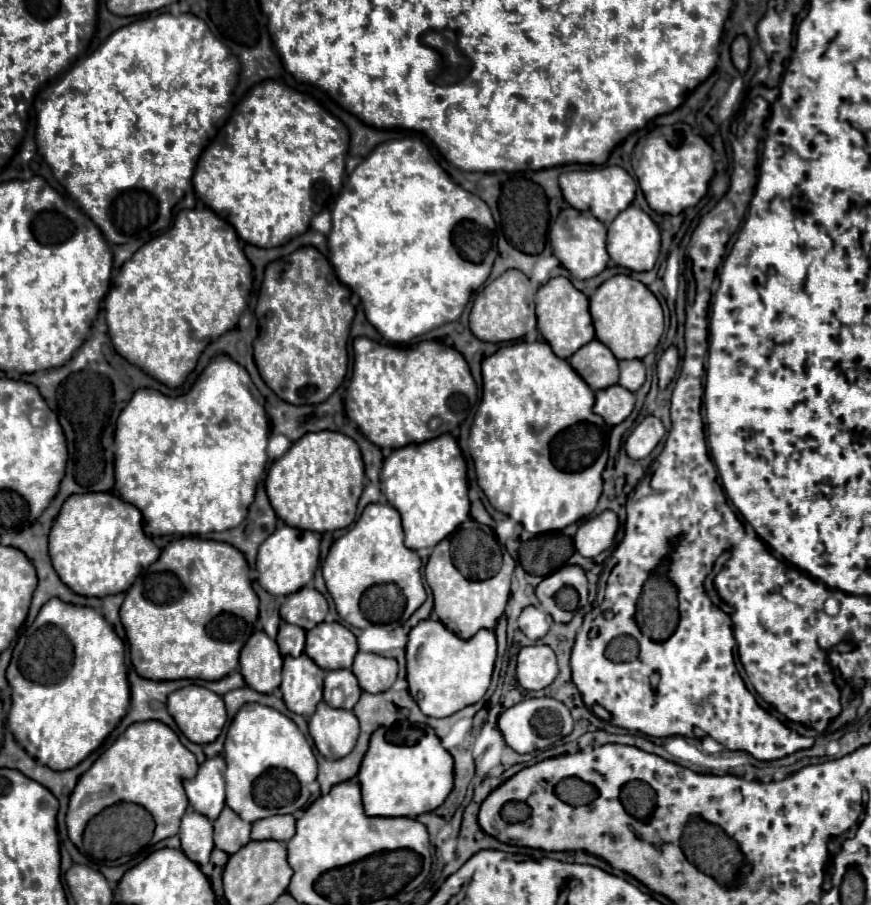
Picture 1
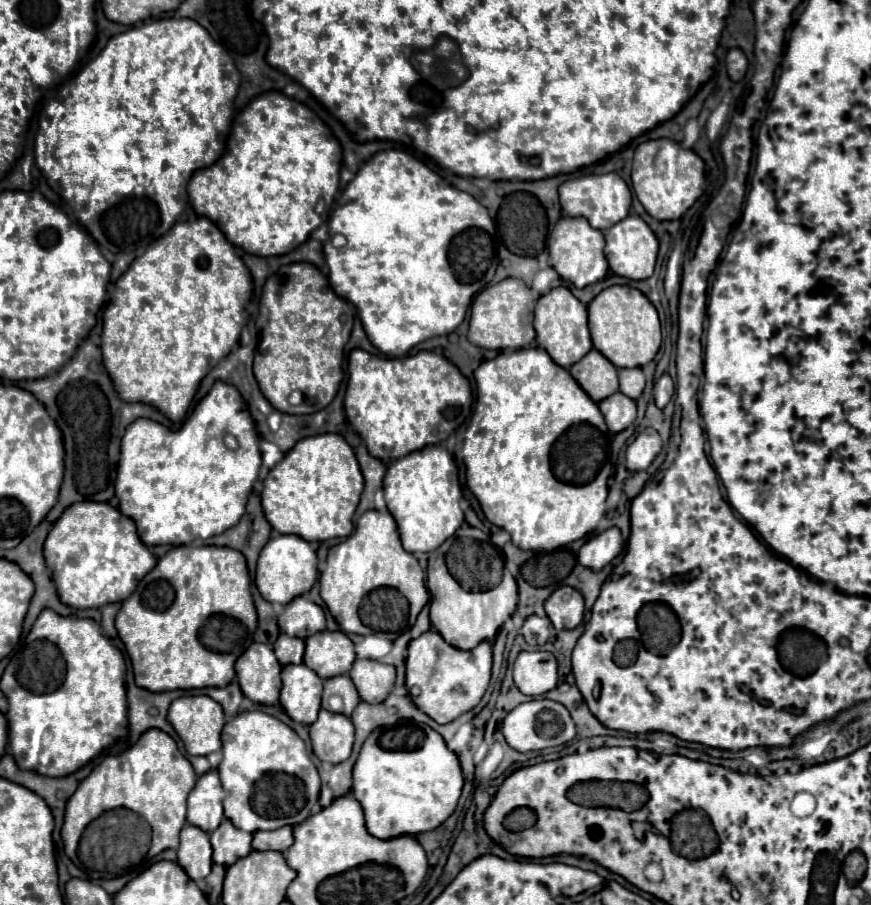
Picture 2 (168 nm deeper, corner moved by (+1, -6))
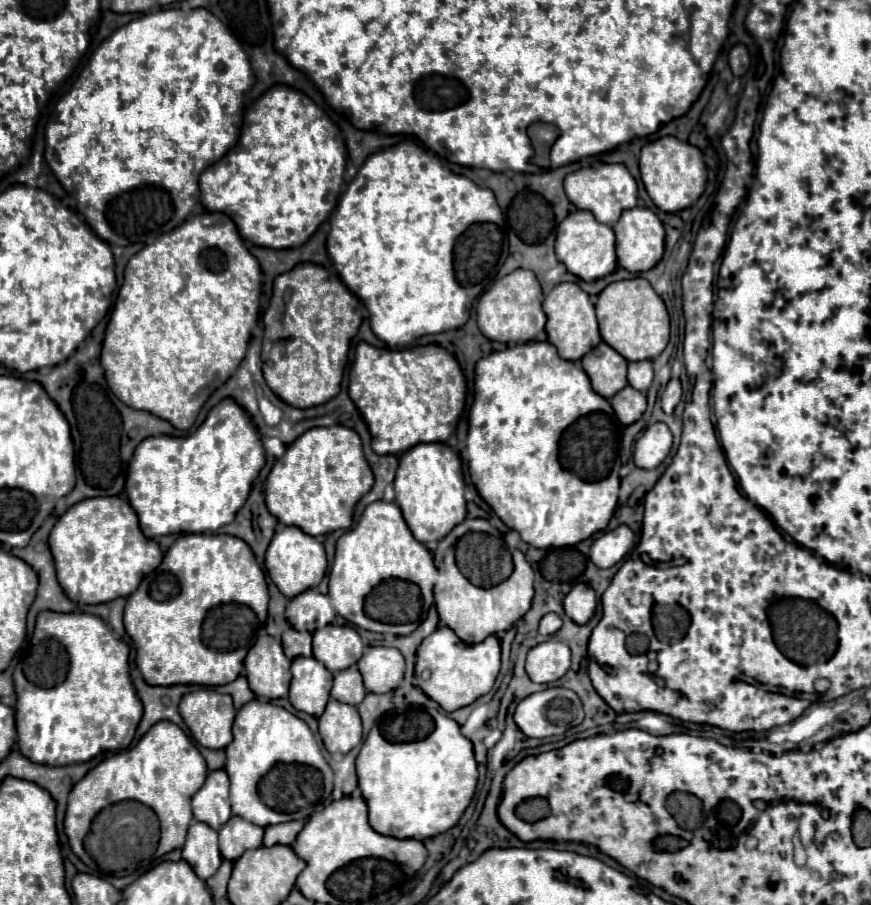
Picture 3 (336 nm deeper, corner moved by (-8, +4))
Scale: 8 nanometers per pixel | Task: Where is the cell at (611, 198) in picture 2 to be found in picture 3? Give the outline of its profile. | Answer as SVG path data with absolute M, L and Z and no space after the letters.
M601 164L597 168L581 168L565 178L567 198L581 210L593 212L593 216L603 224L615 224L623 210L637 204L637 182L623 164Z

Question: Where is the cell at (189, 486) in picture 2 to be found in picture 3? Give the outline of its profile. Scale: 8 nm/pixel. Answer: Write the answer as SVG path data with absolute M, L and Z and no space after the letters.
M225 398L195 434L187 438L145 438L133 454L124 490L147 538L215 532L233 522L263 464L265 452L255 426L239 404Z

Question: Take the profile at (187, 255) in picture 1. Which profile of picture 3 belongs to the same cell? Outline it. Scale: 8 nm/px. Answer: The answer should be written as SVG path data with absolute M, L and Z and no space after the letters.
M217 212L187 218L177 230L161 234L125 266L125 282L117 294L105 330L101 368L111 392L129 408L145 410L167 420L177 430L189 430L207 402L237 370L247 352L251 330L257 324L261 268L245 248L235 222Z

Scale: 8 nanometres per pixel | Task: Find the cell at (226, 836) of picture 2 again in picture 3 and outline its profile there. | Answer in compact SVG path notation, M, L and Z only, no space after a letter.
M233 816L219 830L219 850L225 860L237 860L245 850L259 848L263 842L263 832L259 826Z

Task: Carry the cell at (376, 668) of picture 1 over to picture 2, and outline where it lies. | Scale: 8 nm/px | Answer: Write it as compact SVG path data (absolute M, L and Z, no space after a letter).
M356 660L348 676L356 684L358 694L364 702L378 704L384 702L392 692L396 670L394 666L376 660Z

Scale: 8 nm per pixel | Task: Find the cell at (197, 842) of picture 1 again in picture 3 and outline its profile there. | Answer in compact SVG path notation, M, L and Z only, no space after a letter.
M191 822L183 846L183 860L201 880L211 878L223 862L217 848L217 832L203 822Z

